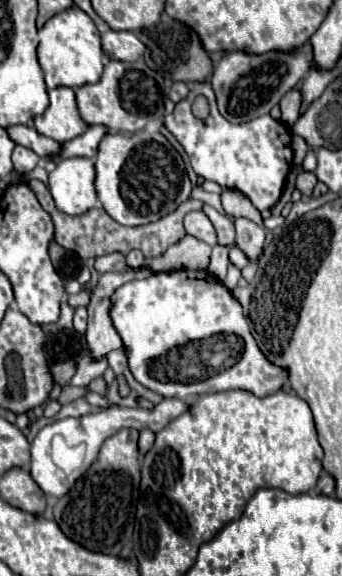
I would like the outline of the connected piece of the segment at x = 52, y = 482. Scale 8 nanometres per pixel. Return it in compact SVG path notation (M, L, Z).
M163 398L159 404L155 404L151 410L143 408L105 408L95 414L79 416L79 418L65 418L55 420L53 424L39 430L35 440L31 442L31 478L37 482L37 486L53 498L65 496L73 484L87 472L87 468L95 462L101 444L111 438L121 428L135 428L135 430L151 430L159 432L165 428L173 418L181 416L185 410L189 410L189 402L179 398Z

